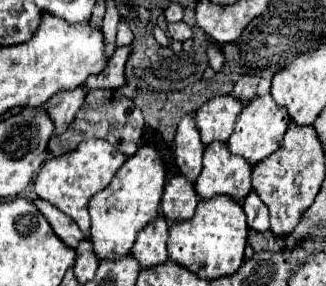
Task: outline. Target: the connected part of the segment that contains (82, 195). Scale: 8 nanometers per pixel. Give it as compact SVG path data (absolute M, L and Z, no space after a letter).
M88 140L78 146L72 154L64 154L58 158L48 160L42 170L38 172L38 178L34 182L34 192L38 198L50 202L52 206L60 208L64 214L68 214L84 234L90 232L90 216L88 216L88 202L90 198L104 190L114 174L120 170L120 166L126 162L126 156L120 154L114 146L108 146L104 140Z

